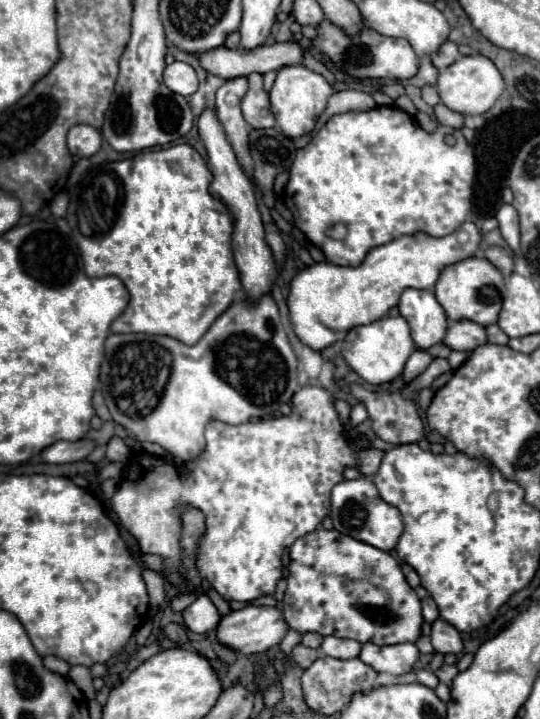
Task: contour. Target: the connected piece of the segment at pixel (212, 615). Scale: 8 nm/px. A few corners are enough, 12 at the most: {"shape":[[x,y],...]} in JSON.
{"shape":[[207,595],[183,611],[193,633],[217,627],[221,615]]}

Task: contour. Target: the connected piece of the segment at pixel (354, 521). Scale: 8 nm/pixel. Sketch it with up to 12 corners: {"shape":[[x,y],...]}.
{"shape":[[367,477],[333,487],[339,533],[391,551],[401,513]]}

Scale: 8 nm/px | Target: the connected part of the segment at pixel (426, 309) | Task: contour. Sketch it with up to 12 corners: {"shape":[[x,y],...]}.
{"shape":[[405,289],[399,313],[419,349],[443,341],[447,317],[433,291]]}

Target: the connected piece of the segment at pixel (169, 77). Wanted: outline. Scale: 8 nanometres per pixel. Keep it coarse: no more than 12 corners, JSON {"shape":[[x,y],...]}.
{"shape":[[173,61],[165,69],[165,85],[183,97],[197,91],[191,65]]}

